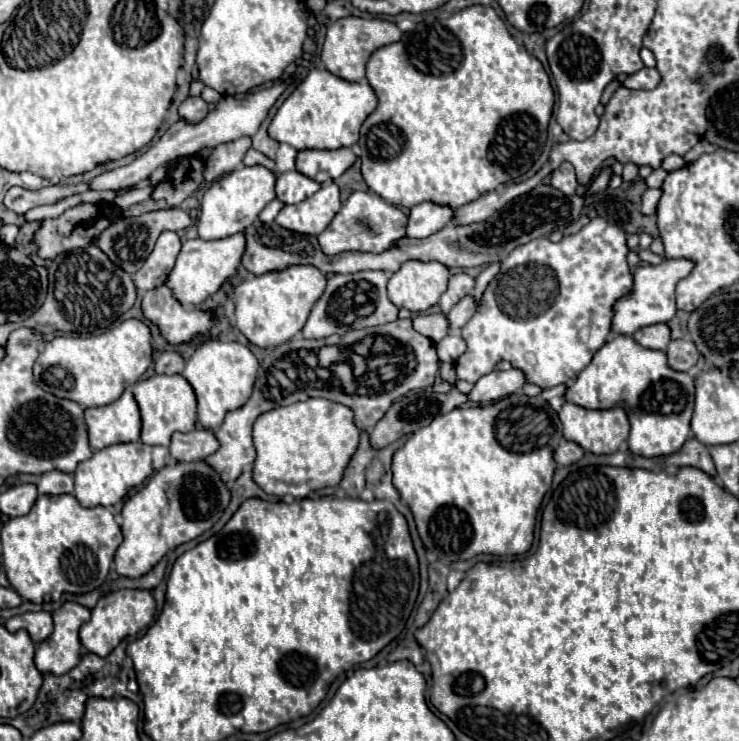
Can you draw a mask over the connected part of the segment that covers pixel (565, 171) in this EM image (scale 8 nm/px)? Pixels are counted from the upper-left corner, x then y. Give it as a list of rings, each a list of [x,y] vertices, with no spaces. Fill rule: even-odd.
[[[564,161],[564,165],[560,165],[558,169],[552,171],[550,185],[556,187],[556,189],[560,189],[564,195],[572,195],[576,191],[576,187],[578,187],[576,175],[574,175],[572,165],[568,165],[568,161]]]

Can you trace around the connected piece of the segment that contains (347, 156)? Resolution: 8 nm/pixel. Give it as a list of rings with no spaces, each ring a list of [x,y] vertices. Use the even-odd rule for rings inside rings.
[[[340,147],[334,151],[328,149],[304,149],[296,155],[296,171],[318,181],[326,183],[340,177],[352,163],[356,161],[356,155],[348,147]]]

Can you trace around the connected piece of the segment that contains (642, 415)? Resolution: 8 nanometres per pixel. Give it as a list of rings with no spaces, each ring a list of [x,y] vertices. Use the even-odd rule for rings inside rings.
[[[616,335],[596,351],[592,363],[568,385],[564,399],[586,409],[624,407],[630,419],[630,451],[642,457],[658,457],[676,453],[690,435],[694,379],[670,369],[662,351],[646,349],[628,335]]]

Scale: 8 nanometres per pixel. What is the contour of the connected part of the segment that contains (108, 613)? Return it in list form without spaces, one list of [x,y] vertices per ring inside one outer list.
[[[118,589],[104,595],[92,609],[90,621],[80,627],[80,641],[86,651],[106,657],[126,635],[136,635],[140,629],[148,627],[154,621],[156,601],[148,589]]]

